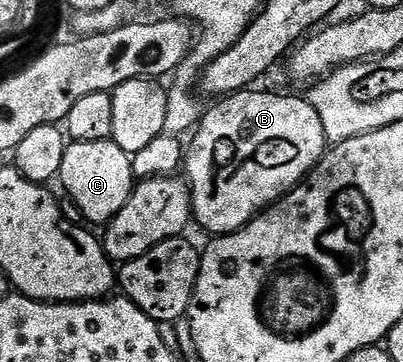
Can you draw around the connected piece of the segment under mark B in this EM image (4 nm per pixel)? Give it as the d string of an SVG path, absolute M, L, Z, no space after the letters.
M247 89L235 91L233 95L223 98L214 108L207 110L202 116L200 126L193 132L194 140L188 143L188 150L184 155L184 175L188 180L190 188L190 201L192 204L192 215L206 231L211 231L211 236L230 235L233 231L238 231L245 227L251 219L255 218L263 209L275 204L288 191L294 190L307 175L313 171L318 160L326 154L328 150L328 140L324 133L324 125L320 125L320 113L310 103L309 98L297 99L294 95L273 95L270 91L258 91L259 89Z

